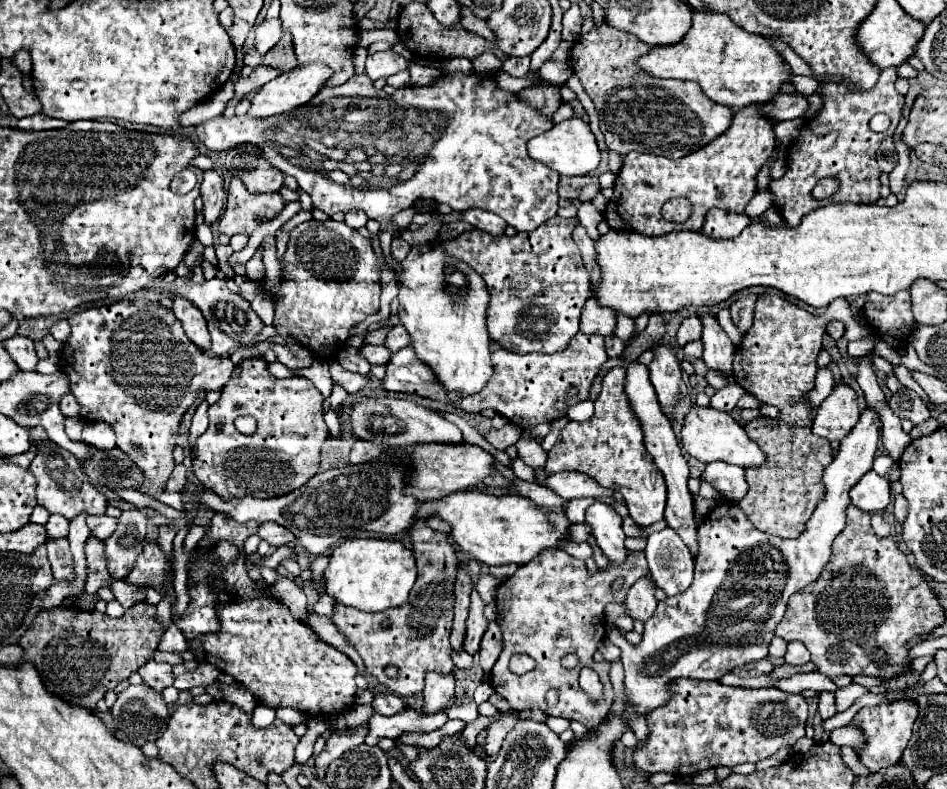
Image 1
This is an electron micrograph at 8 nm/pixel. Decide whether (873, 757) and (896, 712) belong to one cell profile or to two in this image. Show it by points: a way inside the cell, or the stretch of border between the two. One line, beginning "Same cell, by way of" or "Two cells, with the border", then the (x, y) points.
Same cell, by way of (896, 730)

